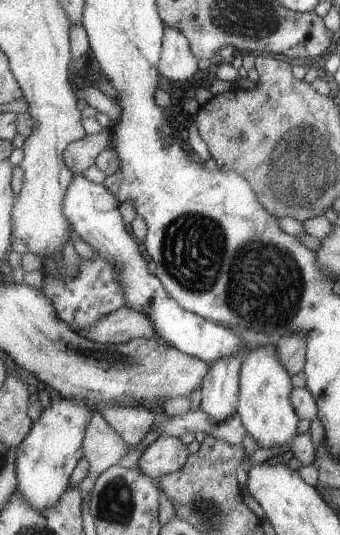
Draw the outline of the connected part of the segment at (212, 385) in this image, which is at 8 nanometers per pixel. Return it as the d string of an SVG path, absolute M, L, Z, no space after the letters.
M245 353L227 357L210 365L211 370L200 389L200 409L221 424L237 415L240 401L242 364Z

